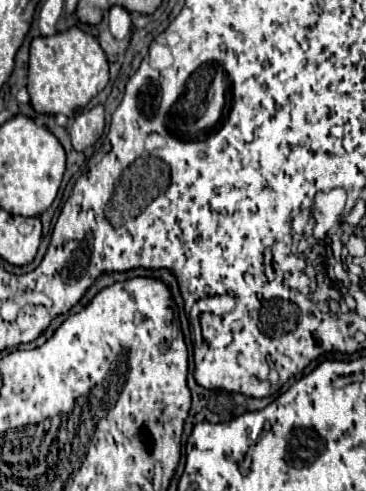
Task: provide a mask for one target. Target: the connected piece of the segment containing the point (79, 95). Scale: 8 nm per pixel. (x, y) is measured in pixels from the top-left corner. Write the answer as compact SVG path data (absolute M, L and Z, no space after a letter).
M69 27L63 33L37 37L31 41L27 79L31 105L37 113L63 113L67 117L73 117L109 83L109 61L93 35L81 31L79 27Z

